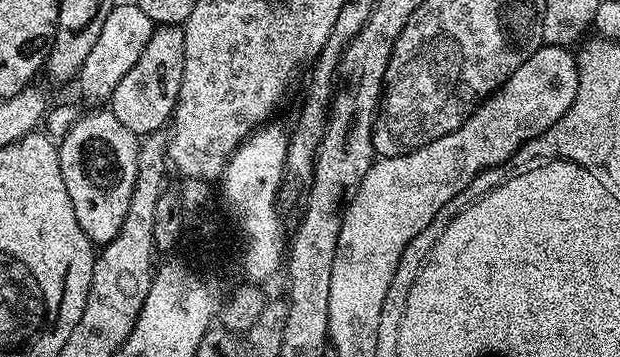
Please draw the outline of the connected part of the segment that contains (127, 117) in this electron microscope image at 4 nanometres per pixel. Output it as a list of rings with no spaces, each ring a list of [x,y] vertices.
[[[174,24],[156,27],[145,50],[141,50],[141,58],[137,58],[133,70],[129,70],[129,74],[117,82],[117,90],[113,90],[109,110],[117,122],[121,122],[121,126],[129,126],[131,133],[140,138],[164,127],[174,116],[175,105],[179,103],[184,62],[185,38],[182,27]]]

